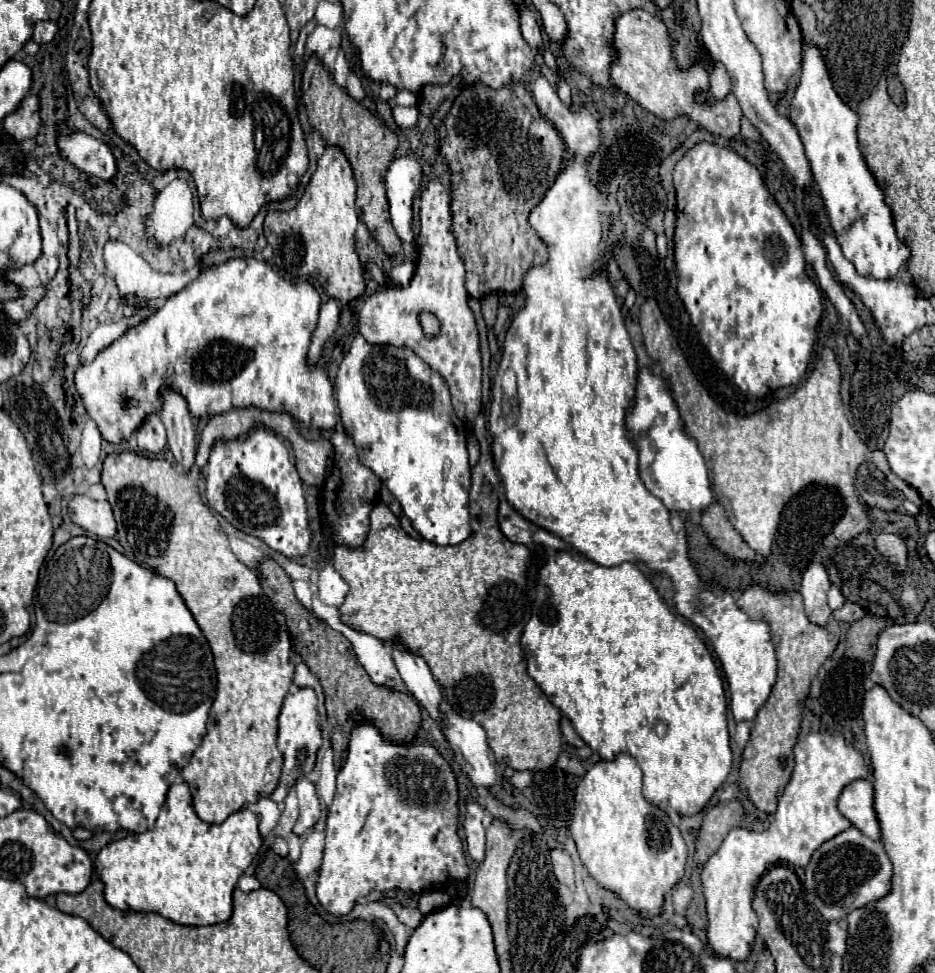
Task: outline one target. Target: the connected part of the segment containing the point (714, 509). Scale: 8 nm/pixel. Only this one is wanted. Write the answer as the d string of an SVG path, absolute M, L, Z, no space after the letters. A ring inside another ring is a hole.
M712 502L704 512L700 520L704 532L710 536L712 544L726 552L728 556L742 558L742 560L754 560L756 552L742 540L740 532L730 524L726 510L722 504Z

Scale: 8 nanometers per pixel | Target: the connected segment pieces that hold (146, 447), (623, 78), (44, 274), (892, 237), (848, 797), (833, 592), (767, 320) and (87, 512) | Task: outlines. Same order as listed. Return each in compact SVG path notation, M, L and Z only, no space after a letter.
M152 412L136 430L136 442L138 448L142 452L150 452L150 454L158 454L160 450L164 450L166 446L166 432L164 432L164 424L160 420L160 416L156 416L156 412Z
M628 10L616 20L614 44L618 50L618 60L612 64L612 80L616 88L628 94L644 110L656 114L662 120L688 116L690 120L700 124L700 128L724 138L736 138L740 134L742 110L732 92L716 102L712 98L706 102L696 100L698 92L708 92L710 88L710 72L714 68L714 60L710 58L710 54L700 54L686 70L678 68L674 60L676 40L658 16L646 10Z
M42 254L36 260L34 266L36 266L36 272L38 272L42 284L48 284L54 278L56 270L58 270L58 256L46 256L46 254Z
M804 46L800 82L790 102L790 120L800 132L812 174L818 184L830 226L844 256L860 276L890 280L908 262L910 248L898 240L892 210L884 200L884 190L870 172L858 144L858 114L850 110L834 92L824 60L816 46Z
M858 778L850 782L842 794L838 796L838 810L844 818L850 820L852 826L860 828L868 838L880 840L880 828L876 824L876 812L872 808L874 788L866 778Z
M832 586L832 588L830 588L830 592L828 592L828 604L830 604L830 608L832 608L832 610L842 608L842 606L844 606L844 602L846 602L846 598L842 596L840 588L838 588L838 586Z
M700 142L694 148L690 148L678 162L674 168L674 186L676 186L676 234L674 234L674 258L676 258L676 270L678 270L678 294L684 302L684 308L688 310L692 324L698 328L700 340L704 344L704 348L710 352L710 356L714 358L714 362L718 364L718 368L734 380L734 384L746 392L750 398L758 398L762 394L752 394L748 390L748 386L790 386L790 384L798 384L800 378L806 374L810 356L812 356L812 348L814 348L814 340L816 340L816 324L822 316L822 302L820 302L820 292L818 286L806 276L804 272L804 254L802 254L802 244L798 234L794 232L790 220L784 216L784 212L780 210L780 206L776 204L776 200L772 198L772 194L768 192L760 172L746 162L742 156L738 156L734 150L726 148L726 146L716 146L710 142Z
M78 494L70 500L68 510L72 522L82 526L86 532L98 538L116 536L116 520L108 500L92 500L84 494Z

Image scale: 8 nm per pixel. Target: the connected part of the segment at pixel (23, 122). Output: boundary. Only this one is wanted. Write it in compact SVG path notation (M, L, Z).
M30 94L24 104L22 104L22 110L14 112L12 116L6 118L4 122L4 128L10 136L14 136L16 140L22 140L22 138L34 138L38 134L42 126L42 120L40 120L40 102L38 102L38 96Z

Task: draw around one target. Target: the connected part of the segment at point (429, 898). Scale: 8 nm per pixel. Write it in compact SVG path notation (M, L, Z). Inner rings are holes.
M426 892L418 898L416 908L422 914L428 914L428 912L434 912L434 910L440 910L440 908L448 906L448 902L450 902L450 896L446 892Z

